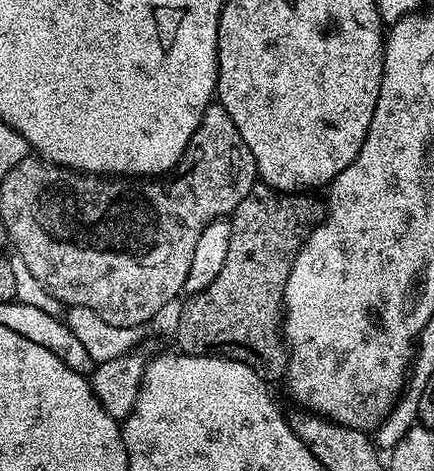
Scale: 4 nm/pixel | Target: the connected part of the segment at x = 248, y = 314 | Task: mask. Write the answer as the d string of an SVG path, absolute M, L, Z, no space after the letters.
M263 184L253 186L246 200L242 200L242 204L238 204L238 208L230 215L230 252L226 252L226 264L222 264L222 272L218 272L210 288L191 295L184 302L174 335L174 342L180 345L177 346L179 353L229 358L254 368L254 372L258 372L258 376L269 384L275 384L279 378L281 381L288 372L288 347L282 344L284 285L297 252L312 229L320 223L321 217L321 203L319 206L307 193L275 190Z

